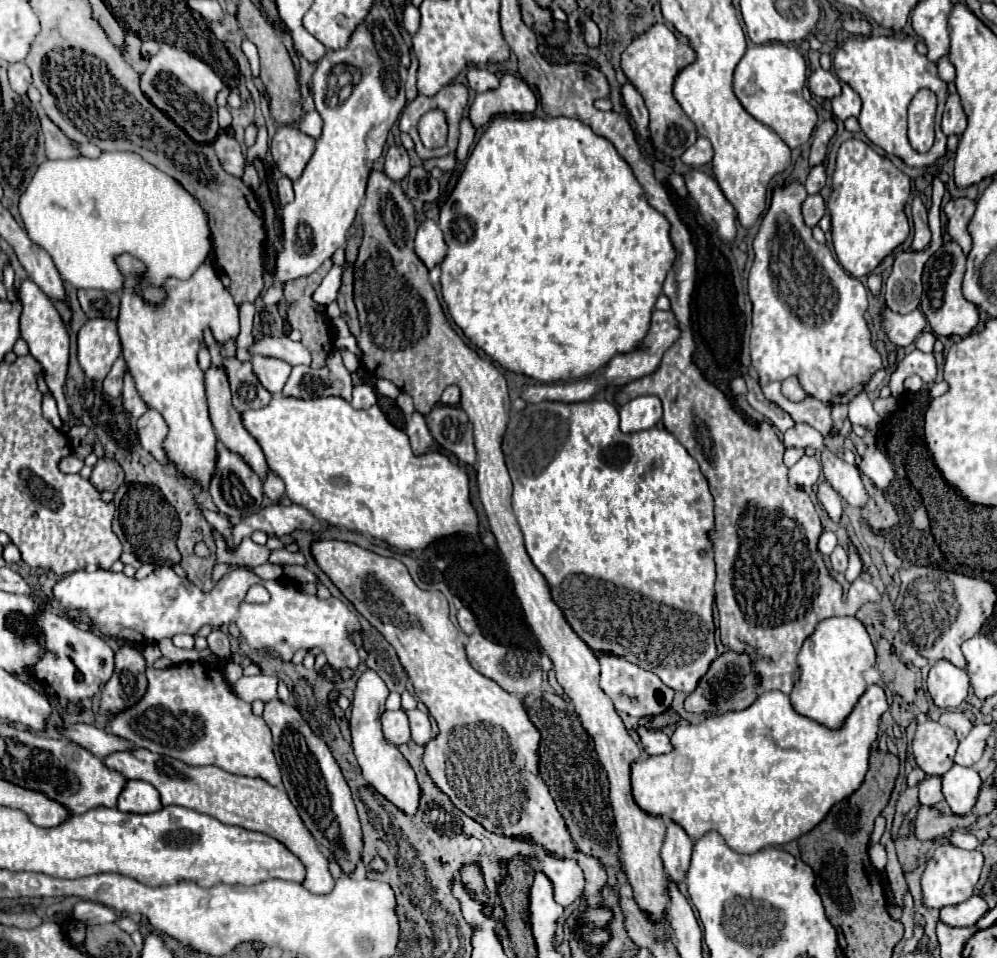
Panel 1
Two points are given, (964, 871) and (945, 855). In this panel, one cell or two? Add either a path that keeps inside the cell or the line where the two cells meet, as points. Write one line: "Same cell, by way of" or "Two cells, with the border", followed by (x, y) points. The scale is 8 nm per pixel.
Same cell, by way of (957, 862)

